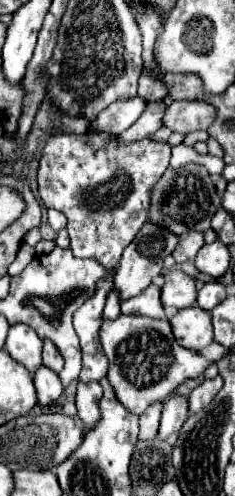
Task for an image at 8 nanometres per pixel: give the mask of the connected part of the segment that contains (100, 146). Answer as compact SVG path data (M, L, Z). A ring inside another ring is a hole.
M52 135L38 167L38 193L44 207L58 209L68 219L74 257L96 259L104 269L116 269L122 251L148 219L150 189L168 169L171 147L160 141L118 145L108 135Z

